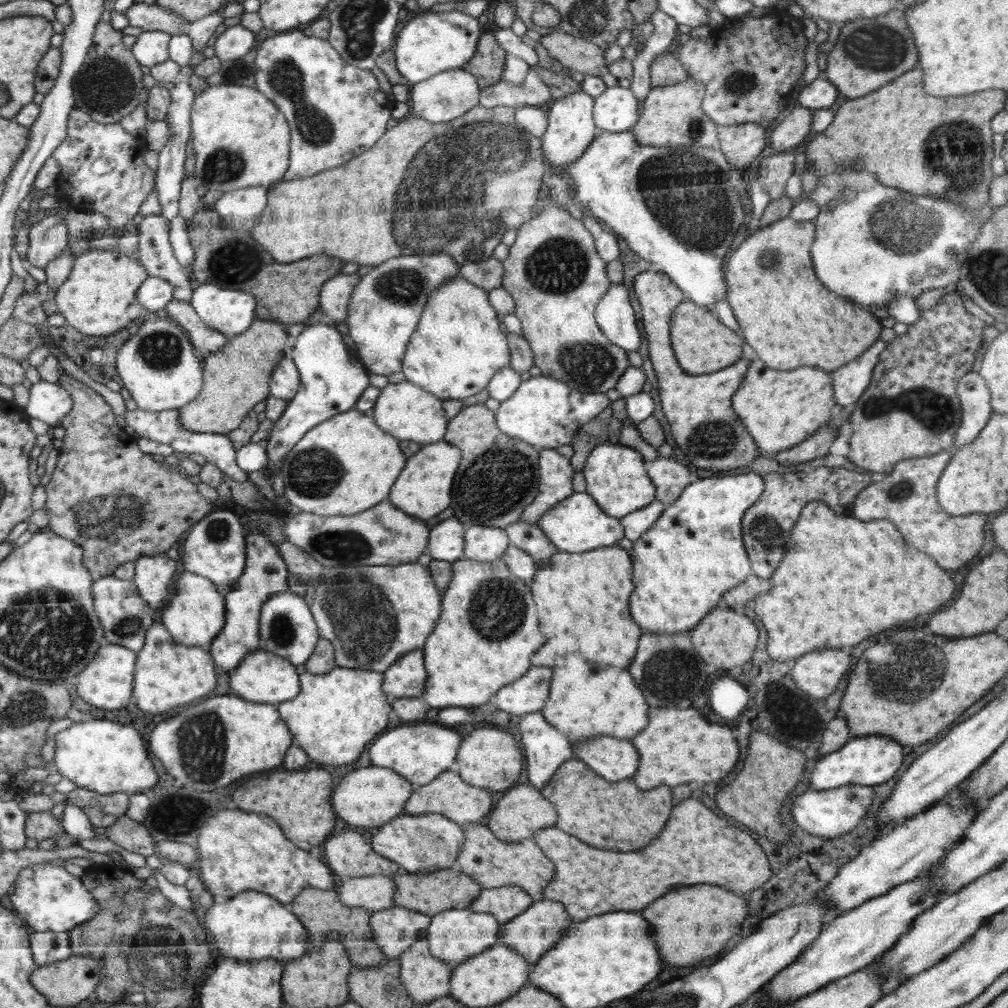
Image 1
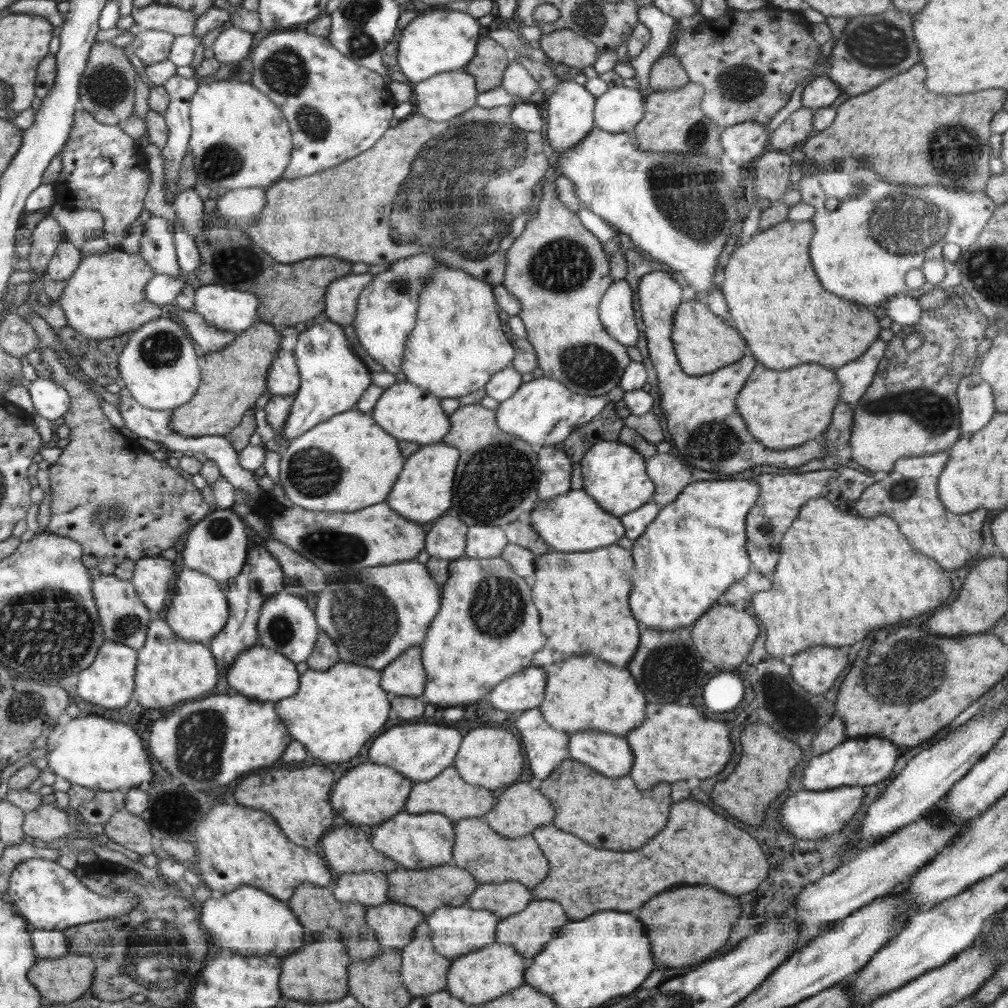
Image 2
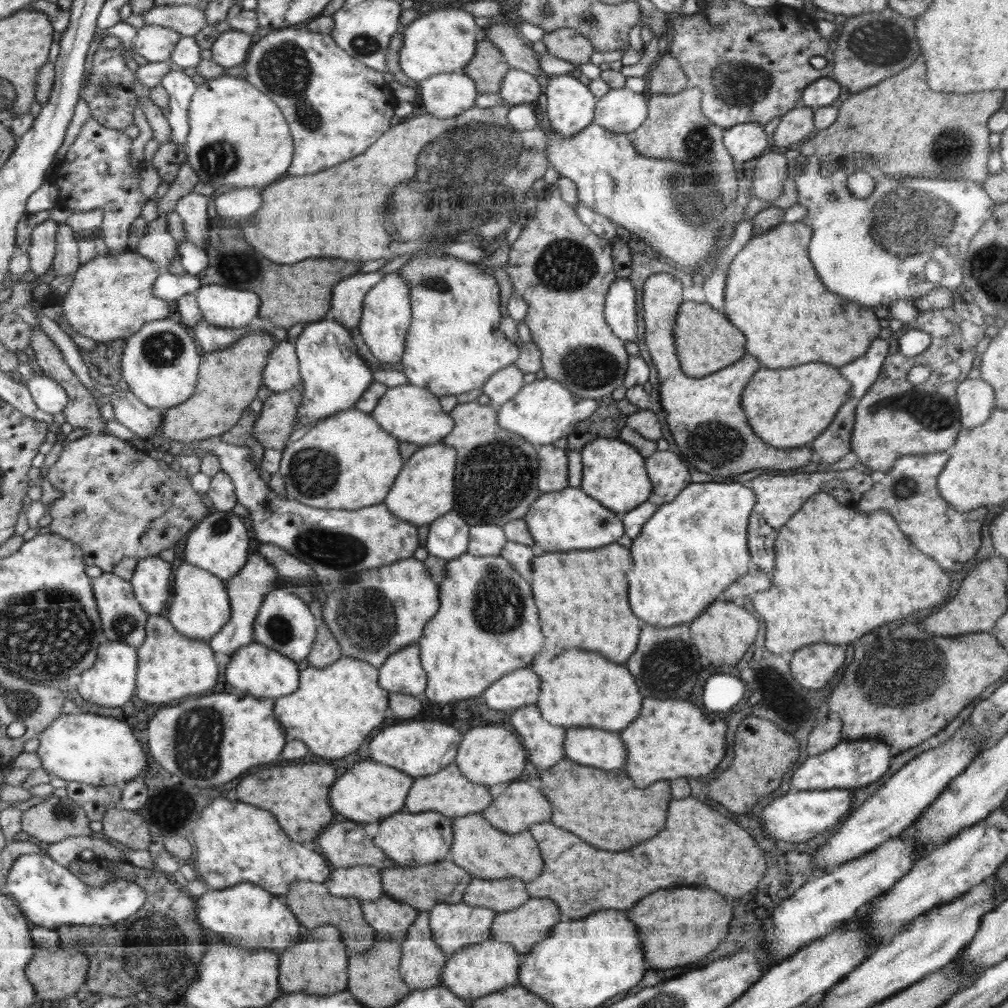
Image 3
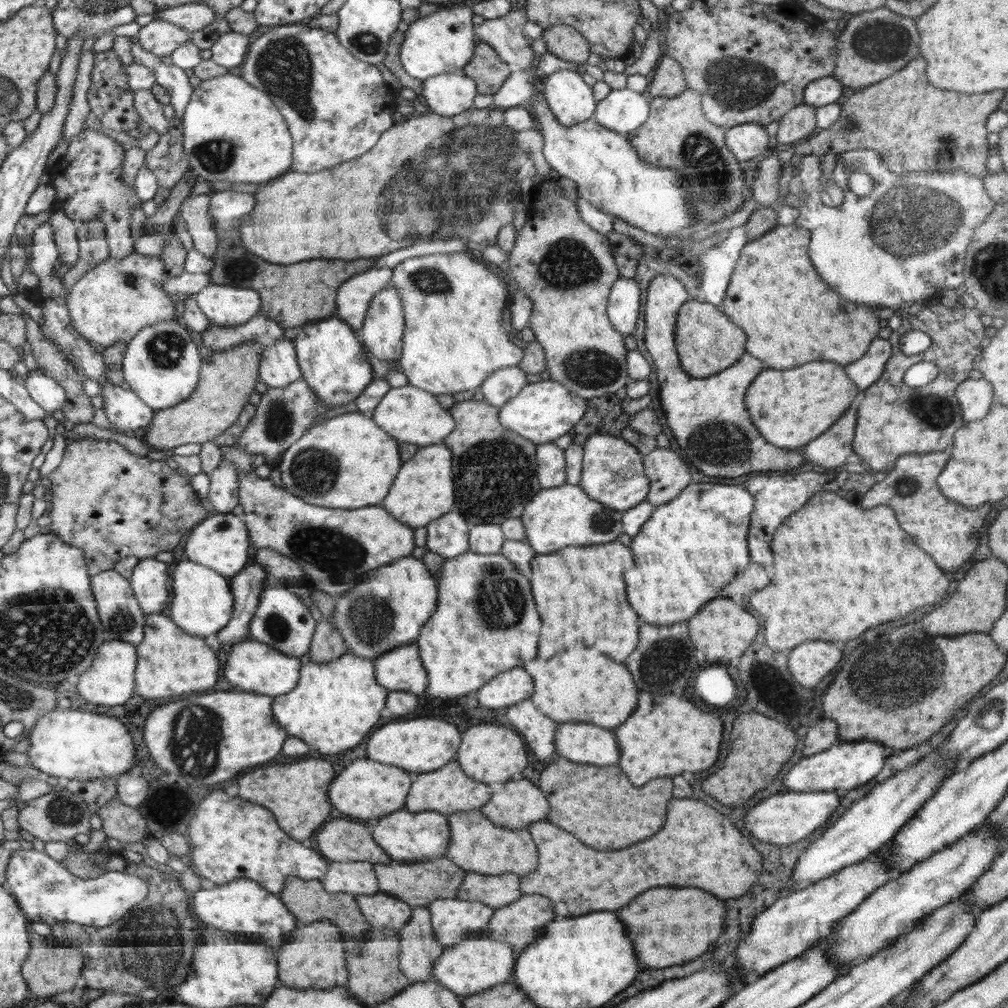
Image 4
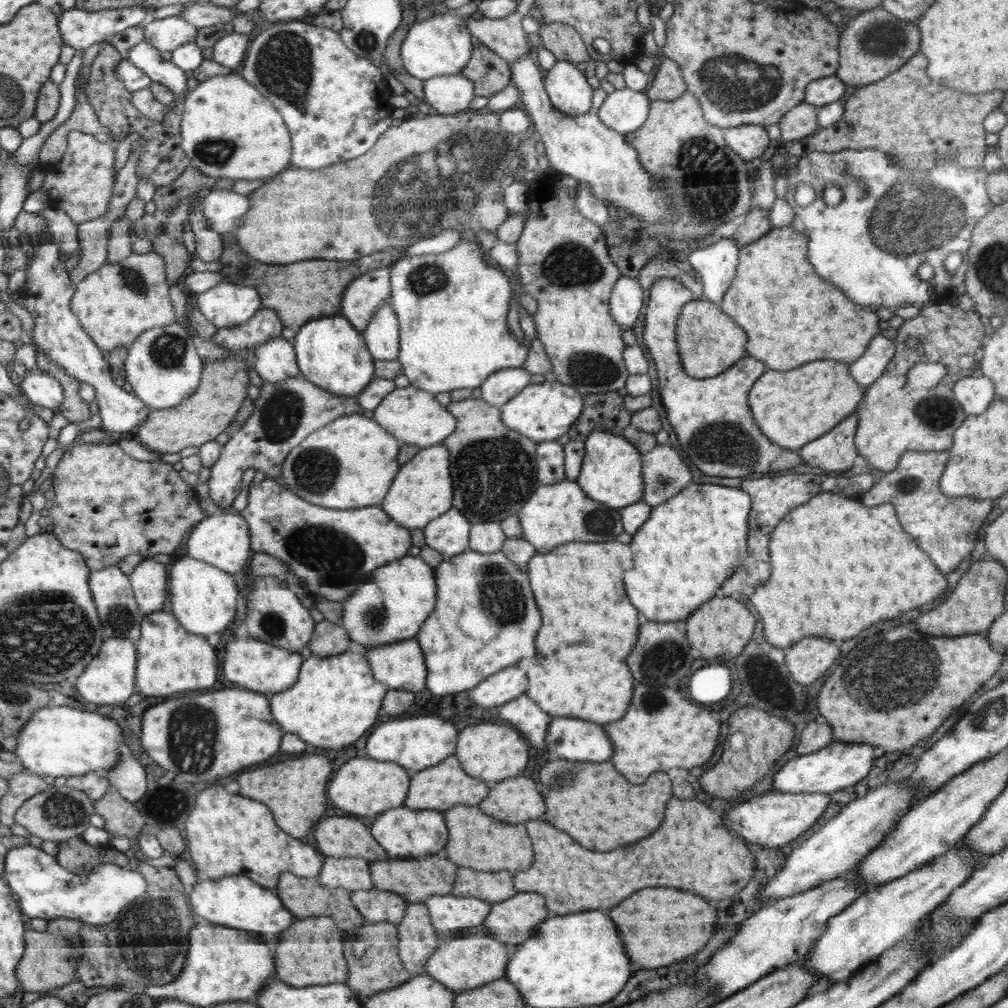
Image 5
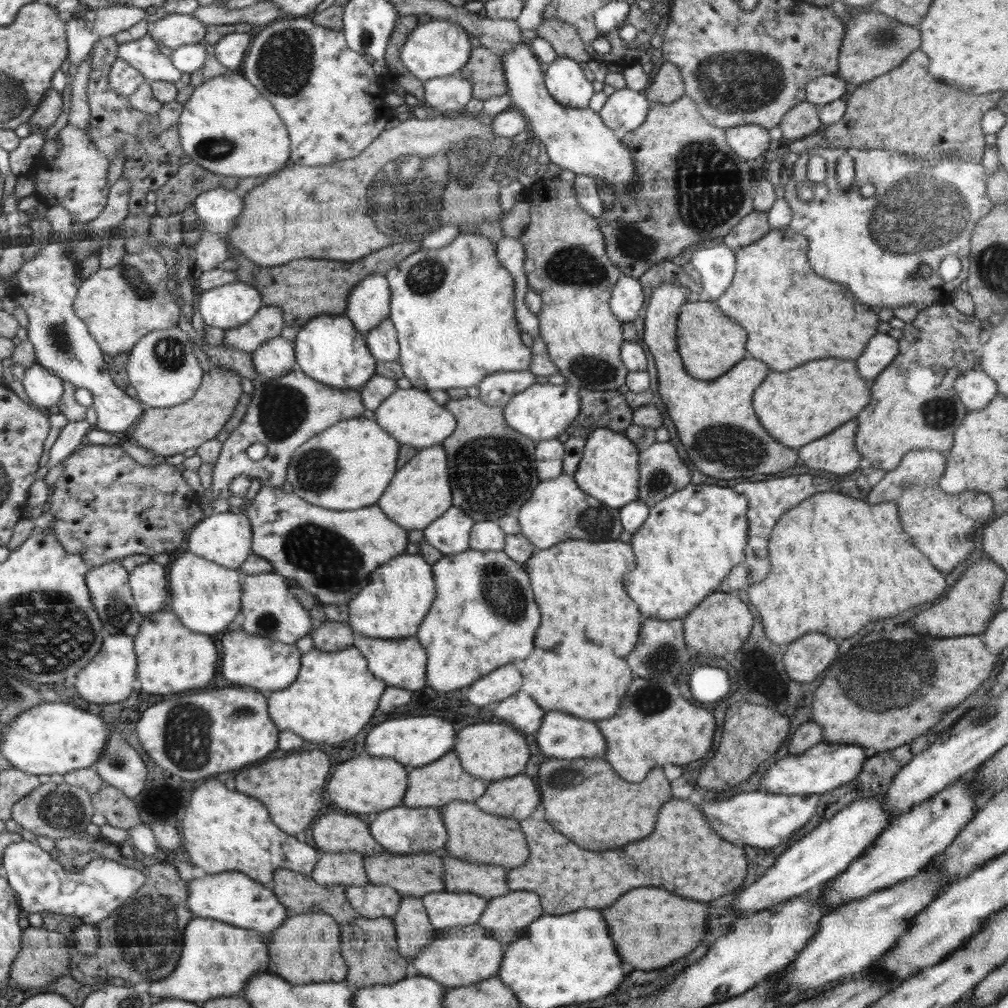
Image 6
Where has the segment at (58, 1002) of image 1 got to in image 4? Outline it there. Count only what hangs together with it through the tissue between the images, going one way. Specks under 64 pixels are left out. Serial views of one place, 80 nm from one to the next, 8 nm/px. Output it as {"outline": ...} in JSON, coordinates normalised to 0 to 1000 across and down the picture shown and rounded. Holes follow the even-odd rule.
{"outline":[[[31,927],[31,934],[33,938],[28,951],[22,956],[21,964],[33,988],[56,988],[59,984],[71,982],[75,978],[75,972],[79,970],[79,964],[82,963],[79,958],[83,956],[83,946],[79,946],[77,939],[73,938],[60,938],[37,927]]]}

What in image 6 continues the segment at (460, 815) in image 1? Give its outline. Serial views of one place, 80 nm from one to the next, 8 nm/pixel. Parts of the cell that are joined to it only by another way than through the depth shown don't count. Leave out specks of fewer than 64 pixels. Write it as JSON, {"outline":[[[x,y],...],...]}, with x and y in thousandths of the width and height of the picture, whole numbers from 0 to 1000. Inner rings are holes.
{"outline":[[[450,744],[427,758],[408,763],[406,768],[403,788],[399,795],[399,799],[405,802],[431,801],[437,803],[449,794],[470,797],[482,786],[484,779],[481,774],[474,774],[474,771],[464,768],[458,762]]]}

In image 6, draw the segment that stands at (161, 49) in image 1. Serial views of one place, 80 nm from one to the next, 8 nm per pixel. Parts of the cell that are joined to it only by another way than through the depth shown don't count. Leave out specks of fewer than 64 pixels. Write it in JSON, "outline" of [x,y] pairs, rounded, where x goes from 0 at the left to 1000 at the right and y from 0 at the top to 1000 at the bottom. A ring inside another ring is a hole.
{"outline":[[[171,14],[148,25],[147,35],[157,45],[177,48],[182,44],[198,43],[204,36],[206,25],[196,21],[190,14]]]}

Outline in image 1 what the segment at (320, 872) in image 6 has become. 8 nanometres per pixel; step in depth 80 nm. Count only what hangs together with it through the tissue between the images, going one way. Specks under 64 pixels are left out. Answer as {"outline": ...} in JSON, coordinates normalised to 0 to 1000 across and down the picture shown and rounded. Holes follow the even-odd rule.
{"outline":[[[359,869],[340,871],[335,883],[337,895],[341,899],[363,901],[368,905],[383,903],[392,899],[393,876],[386,869]]]}

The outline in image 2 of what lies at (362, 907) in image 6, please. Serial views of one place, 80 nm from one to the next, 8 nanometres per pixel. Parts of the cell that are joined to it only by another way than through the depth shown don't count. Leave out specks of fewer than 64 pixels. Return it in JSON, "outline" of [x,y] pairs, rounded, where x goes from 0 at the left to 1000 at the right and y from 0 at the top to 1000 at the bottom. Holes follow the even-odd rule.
{"outline":[[[383,894],[377,899],[363,900],[364,918],[372,925],[378,941],[398,945],[410,932],[412,921],[424,908],[412,901]]]}

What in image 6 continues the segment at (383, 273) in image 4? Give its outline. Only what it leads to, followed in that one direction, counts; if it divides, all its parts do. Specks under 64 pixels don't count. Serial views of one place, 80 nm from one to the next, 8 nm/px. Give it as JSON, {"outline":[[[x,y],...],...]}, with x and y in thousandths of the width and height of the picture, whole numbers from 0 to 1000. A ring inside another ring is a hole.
{"outline":[[[367,272],[359,278],[359,282],[348,288],[341,312],[349,318],[355,329],[363,331],[367,326],[374,324],[381,315],[386,314],[387,299],[388,290],[382,272]]]}

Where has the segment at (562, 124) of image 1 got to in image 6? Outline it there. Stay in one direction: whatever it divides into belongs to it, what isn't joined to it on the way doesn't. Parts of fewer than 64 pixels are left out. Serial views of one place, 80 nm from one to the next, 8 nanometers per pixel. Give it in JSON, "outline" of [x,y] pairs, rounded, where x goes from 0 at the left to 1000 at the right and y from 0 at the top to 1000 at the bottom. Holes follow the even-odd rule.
{"outline":[[[553,57],[539,75],[546,95],[558,105],[583,107],[590,91],[578,68],[579,64],[565,58]]]}

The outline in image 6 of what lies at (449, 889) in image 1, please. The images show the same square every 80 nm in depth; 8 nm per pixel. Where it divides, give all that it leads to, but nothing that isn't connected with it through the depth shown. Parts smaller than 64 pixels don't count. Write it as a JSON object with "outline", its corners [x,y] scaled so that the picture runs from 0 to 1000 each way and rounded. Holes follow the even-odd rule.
{"outline":[[[382,843],[377,849],[360,850],[360,856],[367,876],[388,879],[398,889],[418,892],[429,885],[441,883],[441,857],[435,845],[397,848]]]}

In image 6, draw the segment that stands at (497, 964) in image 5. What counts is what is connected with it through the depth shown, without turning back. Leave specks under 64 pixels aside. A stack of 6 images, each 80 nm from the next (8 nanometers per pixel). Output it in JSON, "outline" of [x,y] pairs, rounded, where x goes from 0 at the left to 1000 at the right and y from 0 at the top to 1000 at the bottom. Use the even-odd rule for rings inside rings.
{"outline":[[[474,916],[468,919],[446,919],[433,923],[432,934],[421,939],[421,943],[413,946],[406,954],[408,964],[425,968],[441,980],[452,980],[474,975],[487,969],[493,969],[498,955],[500,937],[490,931],[476,927]]]}

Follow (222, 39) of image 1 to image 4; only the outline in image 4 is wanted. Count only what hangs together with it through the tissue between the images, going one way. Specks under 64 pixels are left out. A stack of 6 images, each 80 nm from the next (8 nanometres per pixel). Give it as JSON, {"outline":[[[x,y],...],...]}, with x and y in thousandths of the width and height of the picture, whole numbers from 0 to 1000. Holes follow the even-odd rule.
{"outline":[[[231,31],[220,34],[207,48],[210,52],[209,60],[223,67],[240,64],[246,46],[248,46],[248,38],[243,34]]]}

